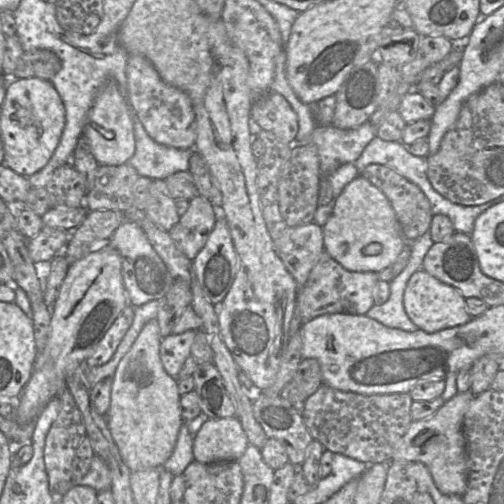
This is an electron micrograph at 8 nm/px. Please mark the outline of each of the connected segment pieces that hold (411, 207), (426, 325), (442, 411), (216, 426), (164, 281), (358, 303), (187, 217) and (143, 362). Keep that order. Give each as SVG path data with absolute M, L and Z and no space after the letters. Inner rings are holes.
M380 164L368 165L360 175L387 197L407 242L413 242L430 229L434 216L431 204L416 184Z
M423 268L416 271L409 279L403 297L406 314L410 320L426 333L466 324L472 319L466 309L465 298L460 291L444 284Z
M469 390L457 393L429 418L412 421L392 461L421 462L429 470L438 490L445 495L464 496L468 480L468 455L463 434L463 419L475 396Z
M237 417L209 418L193 437L197 462L238 461L249 441Z
M125 220L114 231L109 243L118 250L121 256L122 277L129 304L137 307L151 300L158 301L168 292L175 279L150 244L138 221Z
M324 249L309 273L305 284L298 288L296 308L304 321L324 314L344 313L365 315L374 303L377 272L352 272L346 270Z
M197 195L189 200L188 209L168 234L178 249L193 260L206 244L219 216L217 209Z
M156 319L149 320L130 350L119 362L112 377L110 405L105 417L111 436L124 463L131 472L162 468L174 450L180 427L184 422L180 413L179 399L181 395L178 393L178 381L166 373L160 359L161 339L158 321Z

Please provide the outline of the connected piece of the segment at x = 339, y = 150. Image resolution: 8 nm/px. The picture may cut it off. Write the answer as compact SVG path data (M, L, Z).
M369 121L352 129L338 129L333 125L317 124L310 136L310 142L314 143L318 150L321 177L328 176L345 163L354 163L375 136L377 127Z

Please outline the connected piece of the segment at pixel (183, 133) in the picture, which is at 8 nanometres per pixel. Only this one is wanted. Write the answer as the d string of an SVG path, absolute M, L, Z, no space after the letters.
M140 55L128 56L126 76L127 100L147 134L159 144L194 150L196 121L189 96L179 88L164 82L151 62Z

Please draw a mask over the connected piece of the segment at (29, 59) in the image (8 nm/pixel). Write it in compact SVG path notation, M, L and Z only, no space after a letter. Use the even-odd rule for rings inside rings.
M36 49L22 54L11 78L38 77L51 80L60 68L61 61L53 51Z

